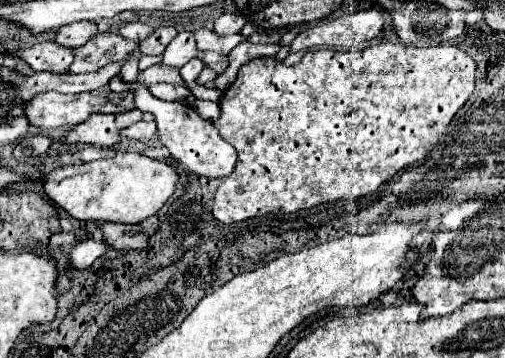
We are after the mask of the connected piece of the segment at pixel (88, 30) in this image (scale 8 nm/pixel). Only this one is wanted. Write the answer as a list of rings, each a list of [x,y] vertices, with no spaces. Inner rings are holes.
[[[73,22],[73,24],[61,26],[61,30],[55,32],[55,40],[57,40],[57,44],[61,44],[65,48],[77,48],[77,46],[85,44],[87,38],[95,32],[97,32],[95,22]]]

